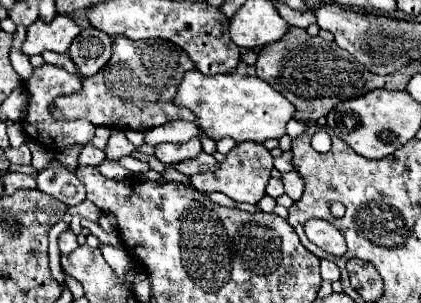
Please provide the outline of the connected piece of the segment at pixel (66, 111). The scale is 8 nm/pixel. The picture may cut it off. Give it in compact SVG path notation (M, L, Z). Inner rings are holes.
M116 36L110 62L92 78L82 78L80 92L56 98L52 114L56 118L86 118L94 126L142 132L172 120L194 122L196 116L192 112L174 104L178 84L184 72L192 68L190 56L168 40L128 40L126 36Z

